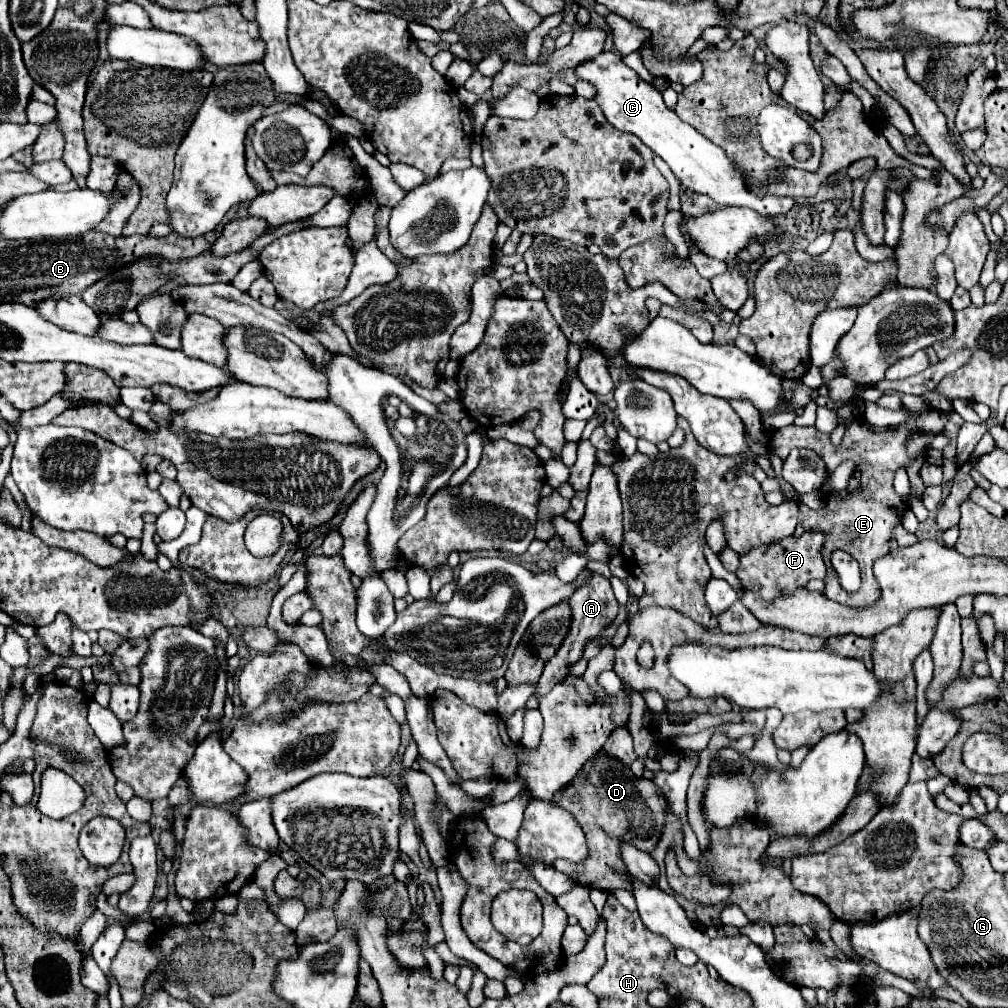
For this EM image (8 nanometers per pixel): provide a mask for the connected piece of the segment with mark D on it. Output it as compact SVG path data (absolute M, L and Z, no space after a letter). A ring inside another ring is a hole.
M599 751L595 757L587 759L587 765L583 765L581 771L575 775L575 783L563 789L559 805L567 809L585 831L589 855L583 863L567 863L563 859L557 859L553 867L587 889L599 889L607 893L615 889L631 891L633 883L629 879L627 869L623 867L619 843L621 841L635 843L635 847L647 853L655 849L667 819L665 817L667 801L663 799L659 787L655 787L645 777L635 777L625 763ZM625 835L629 835L629 839L623 839Z

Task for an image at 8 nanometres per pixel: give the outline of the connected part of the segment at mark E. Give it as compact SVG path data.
M925 409L925 411L919 413L919 419L909 419L907 423L901 423L899 427L887 427L887 429L863 429L863 425L861 425L861 423L857 425L855 419L853 419L853 423L849 423L849 429L847 429L845 435L851 435L855 443L853 443L853 445L841 443L841 447L833 447L831 441L829 441L829 435L819 433L815 427L787 425L787 427L775 429L775 431L771 433L771 451L777 453L781 459L785 459L791 449L795 449L795 447L801 449L801 447L803 447L803 449L813 449L813 451L827 463L829 473L831 473L843 459L861 459L861 461L867 463L865 469L863 469L863 467L857 467L855 473L851 475L849 487L845 489L845 493L849 493L847 499L827 501L827 505L825 505L823 509L819 509L819 511L799 511L799 523L797 523L795 535L801 535L801 533L805 533L807 529L819 529L819 531L823 531L823 533L827 535L825 547L823 547L823 555L831 555L833 549L841 549L841 551L847 551L847 553L859 563L859 567L861 567L861 581L863 581L863 583L861 583L861 589L855 591L855 593L849 593L849 591L843 591L843 587L839 587L839 577L835 575L835 569L831 567L831 561L825 561L825 563L827 563L827 577L825 577L825 591L823 591L823 595L827 595L829 599L833 599L833 601L837 601L837 603L841 603L841 605L847 605L847 607L865 607L865 605L871 605L871 603L877 603L877 601L879 601L879 583L877 583L877 579L875 579L875 575L873 575L873 563L875 563L873 555L875 555L875 551L883 551L883 549L877 549L877 547L881 547L881 541L889 541L889 533L893 531L893 527L895 527L897 523L901 523L903 513L909 509L909 503L911 503L911 495L909 495L909 497L899 497L899 495L893 491L893 475L895 475L895 471L897 471L899 467L907 467L907 473L909 473L909 479L911 479L911 487L917 489L919 495L923 493L923 481L921 481L921 477L919 477L919 469L921 469L921 465L925 463L925 457L919 457L919 459L915 459L915 461L909 459L909 455L907 455L907 451L905 451L905 437L907 437L907 433L909 433L911 429L915 429L915 427L917 427L917 429L923 429L923 431L943 431L945 421L947 421L945 413L939 413L939 411L935 411L935 409Z

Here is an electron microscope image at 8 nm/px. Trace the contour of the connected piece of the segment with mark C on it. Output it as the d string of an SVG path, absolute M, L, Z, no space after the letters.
M601 51L595 59L583 61L575 67L577 79L583 79L595 87L593 101L599 103L599 107L605 113L605 119L617 127L619 131L627 131L637 135L653 153L657 153L669 169L677 175L681 185L689 191L707 193L711 199L715 199L721 205L731 207L753 207L761 215L781 215L787 213L794 206L792 197L753 197L743 187L741 173L733 167L733 163L727 159L721 147L715 147L707 137L703 137L697 129L683 123L675 111L667 109L663 103L661 93L643 81L637 71L627 67L619 55L613 51Z

